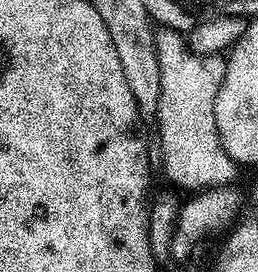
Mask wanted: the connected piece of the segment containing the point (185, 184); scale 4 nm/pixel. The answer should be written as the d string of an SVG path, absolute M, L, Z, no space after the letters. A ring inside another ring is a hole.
M180 32L156 33L157 62L161 93L157 103L157 132L161 135L161 160L170 180L183 188L202 190L232 185L239 166L223 150L215 126L215 98L225 77L225 60L220 55L201 56L189 47Z

